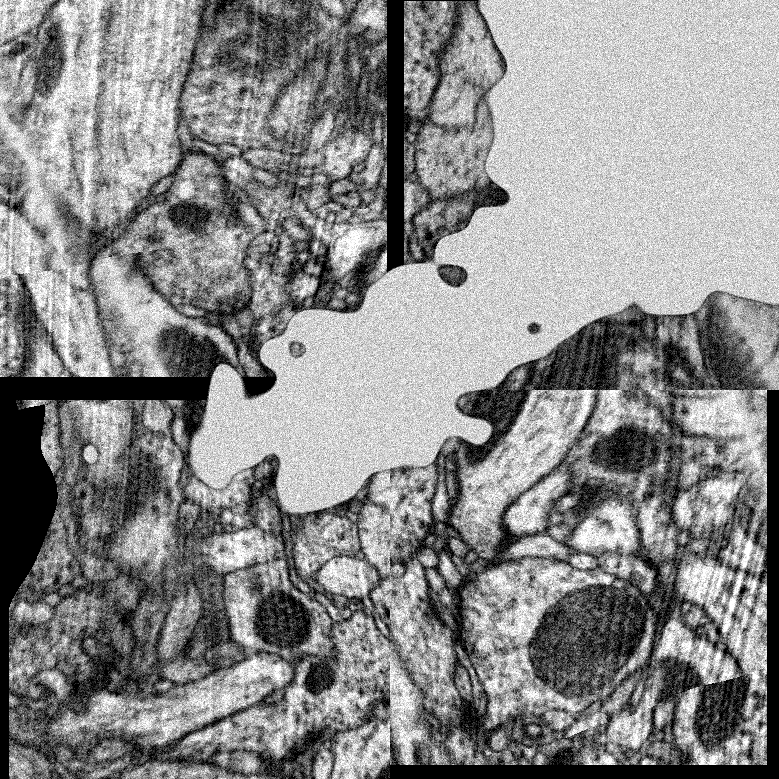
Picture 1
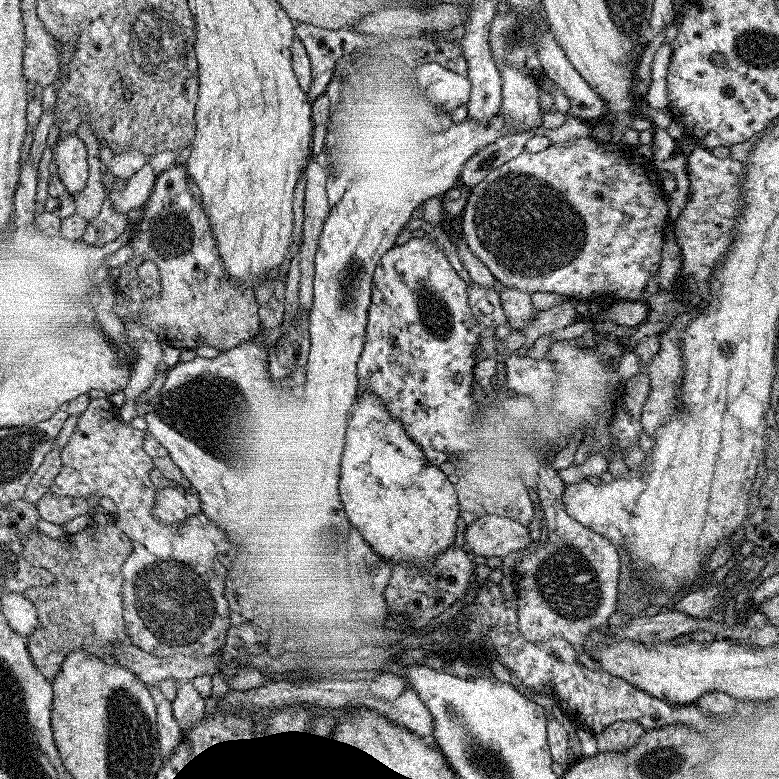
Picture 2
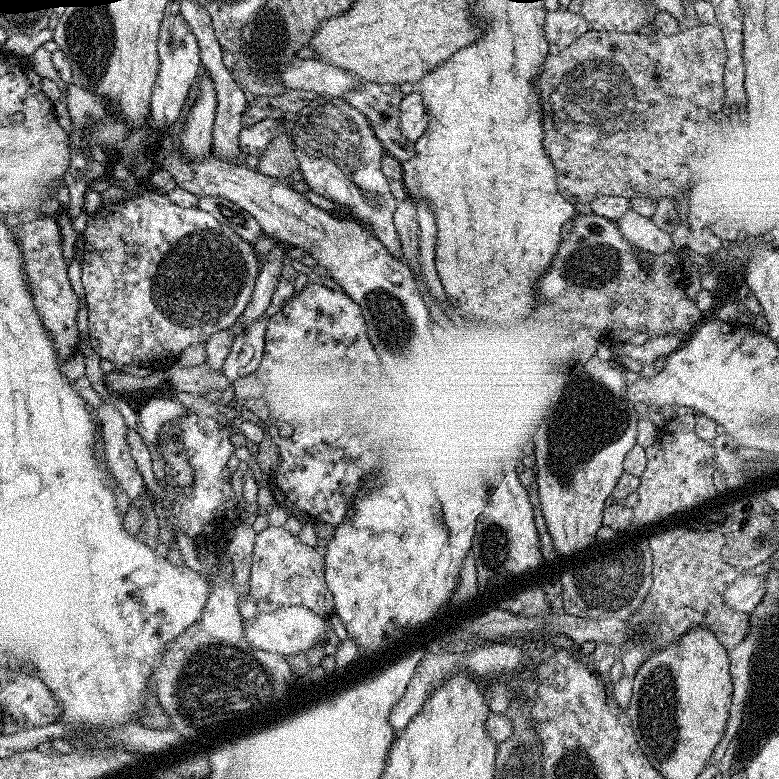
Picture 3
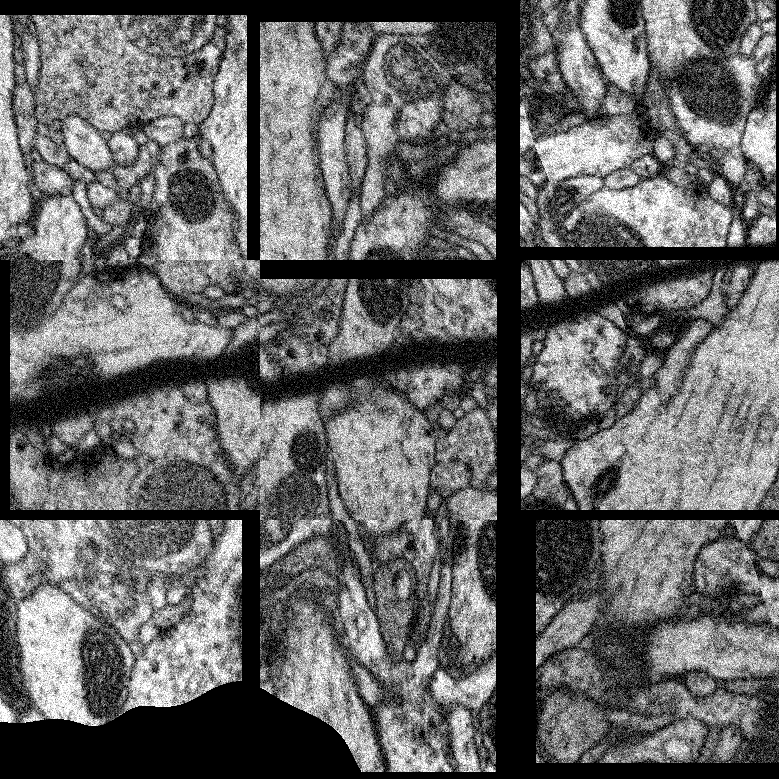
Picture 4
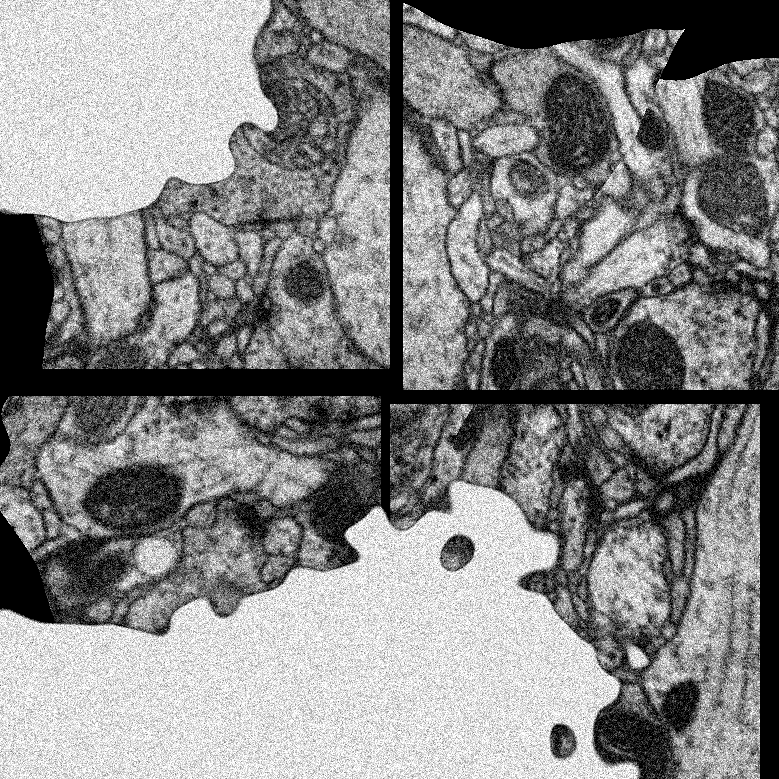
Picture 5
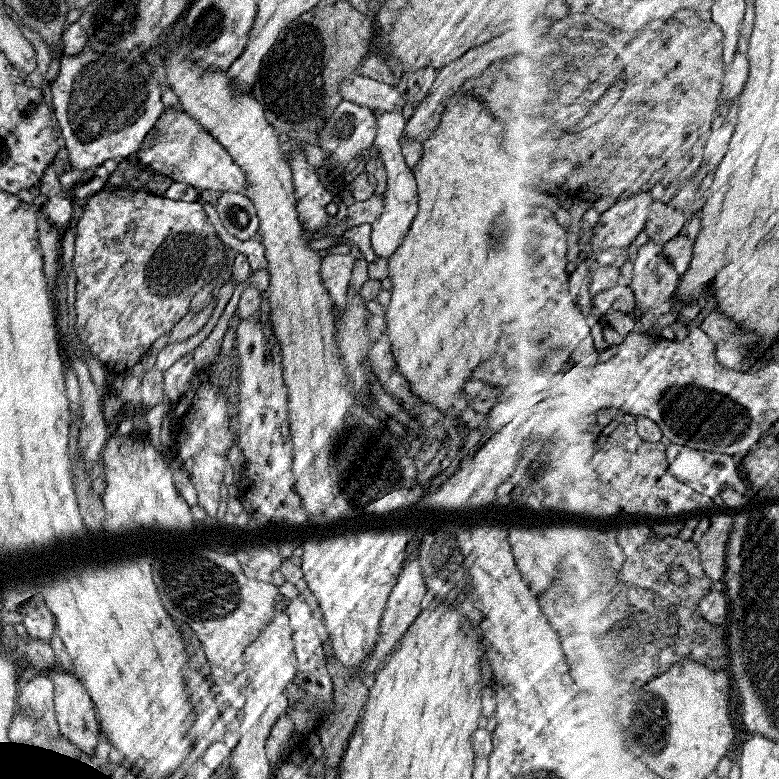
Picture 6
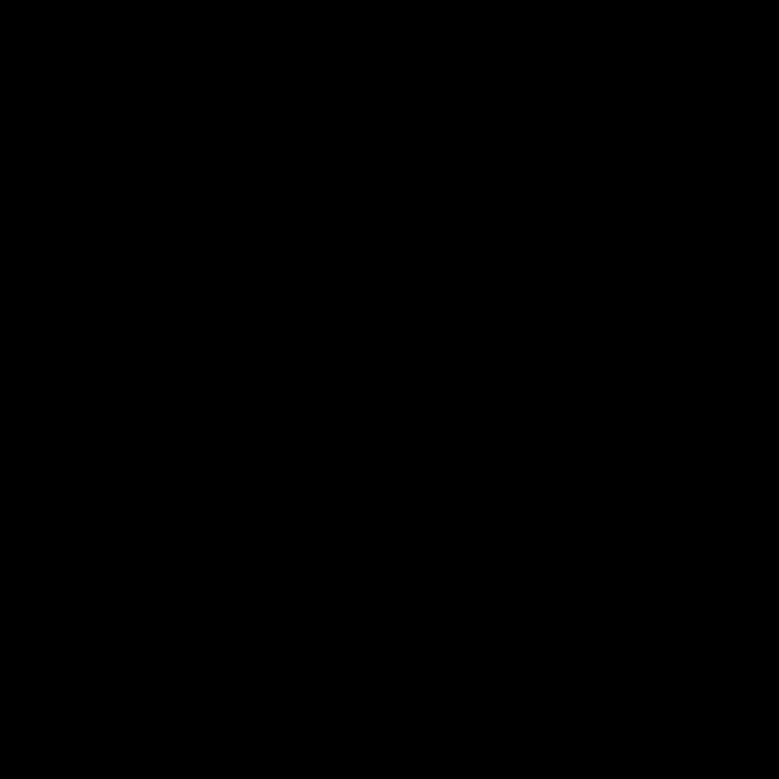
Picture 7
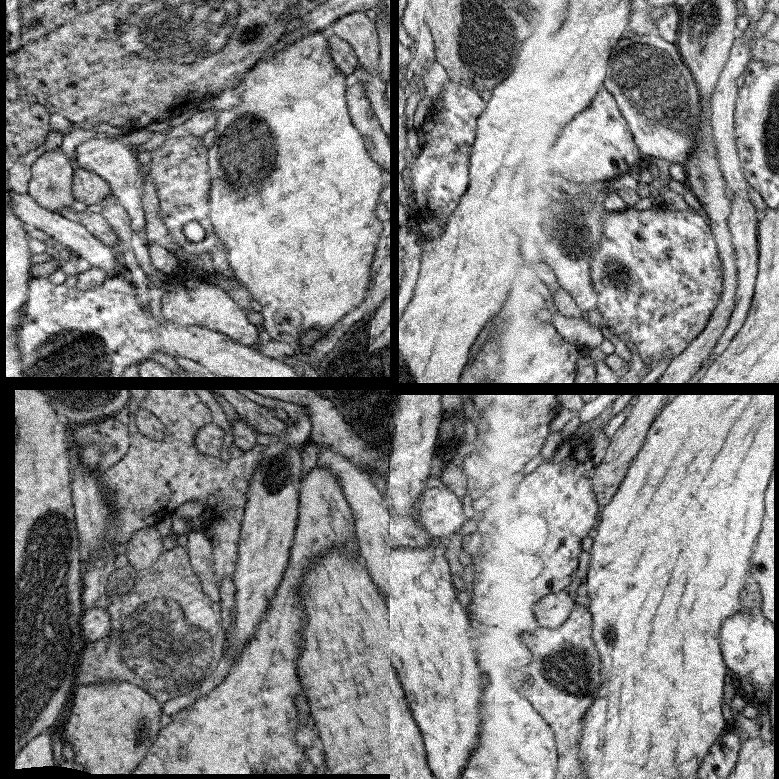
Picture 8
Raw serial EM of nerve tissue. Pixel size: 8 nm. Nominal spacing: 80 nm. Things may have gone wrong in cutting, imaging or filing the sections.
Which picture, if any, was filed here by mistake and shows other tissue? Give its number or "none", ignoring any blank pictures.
none

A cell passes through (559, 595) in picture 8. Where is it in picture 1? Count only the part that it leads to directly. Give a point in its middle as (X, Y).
(350, 578)

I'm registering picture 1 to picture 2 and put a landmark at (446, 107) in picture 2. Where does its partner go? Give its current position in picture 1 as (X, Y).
(701, 523)

